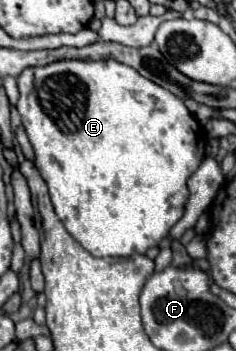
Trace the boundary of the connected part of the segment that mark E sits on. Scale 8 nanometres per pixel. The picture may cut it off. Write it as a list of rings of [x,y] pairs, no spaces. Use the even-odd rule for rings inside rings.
[[[59,60],[41,68],[23,70],[17,82],[21,92],[17,110],[23,118],[23,126],[33,146],[35,164],[49,186],[53,208],[57,216],[61,218],[61,222],[65,224],[65,228],[69,230],[69,234],[93,256],[111,256],[111,258],[127,258],[133,254],[145,254],[149,248],[157,246],[163,238],[167,238],[171,226],[183,216],[183,206],[189,194],[187,178],[199,168],[199,162],[205,158],[205,142],[207,142],[205,132],[201,130],[201,124],[185,108],[183,100],[175,98],[175,94],[171,94],[169,90],[163,90],[155,82],[143,78],[135,68],[115,60]]]

